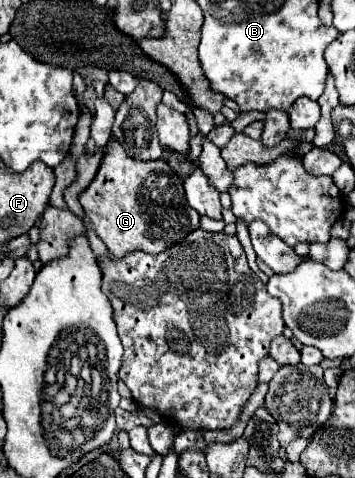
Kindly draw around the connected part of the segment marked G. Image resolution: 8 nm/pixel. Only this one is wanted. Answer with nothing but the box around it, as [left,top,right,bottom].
[80,141,200,259]

